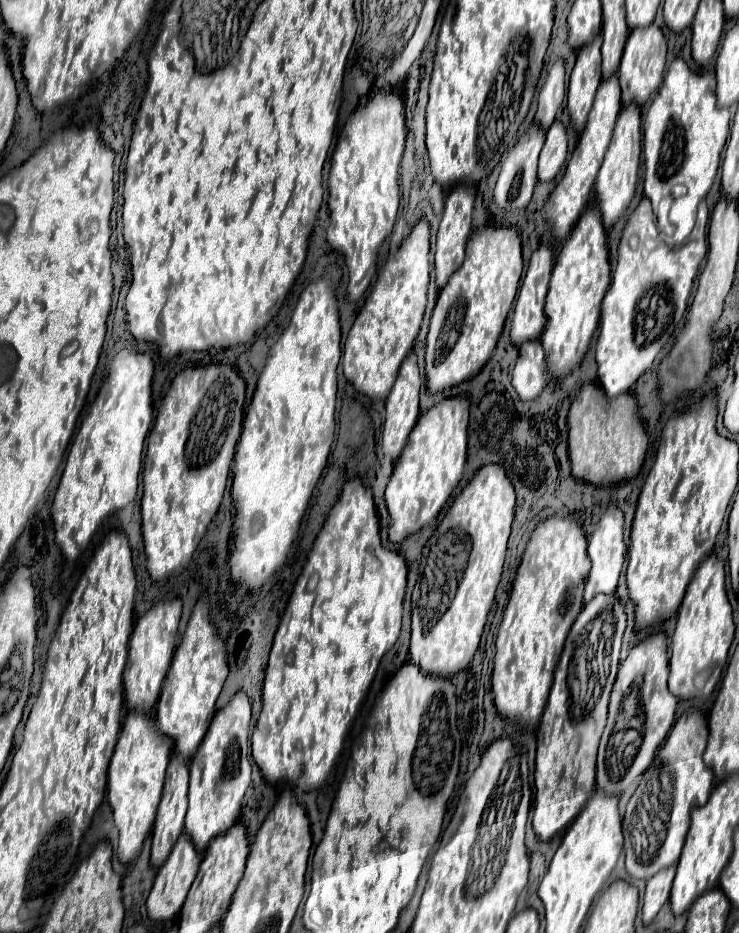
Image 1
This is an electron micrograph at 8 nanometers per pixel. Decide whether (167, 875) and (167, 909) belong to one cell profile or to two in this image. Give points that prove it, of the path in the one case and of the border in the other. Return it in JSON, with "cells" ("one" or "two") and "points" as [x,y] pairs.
{"cells":"one","points":[[169,887],[163,906]]}

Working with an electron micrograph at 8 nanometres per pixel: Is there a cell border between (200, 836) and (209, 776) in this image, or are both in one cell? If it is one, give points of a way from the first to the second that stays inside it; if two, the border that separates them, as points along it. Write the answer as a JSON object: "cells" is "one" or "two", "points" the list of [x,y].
{"cells":"one","points":[[203,812]]}

